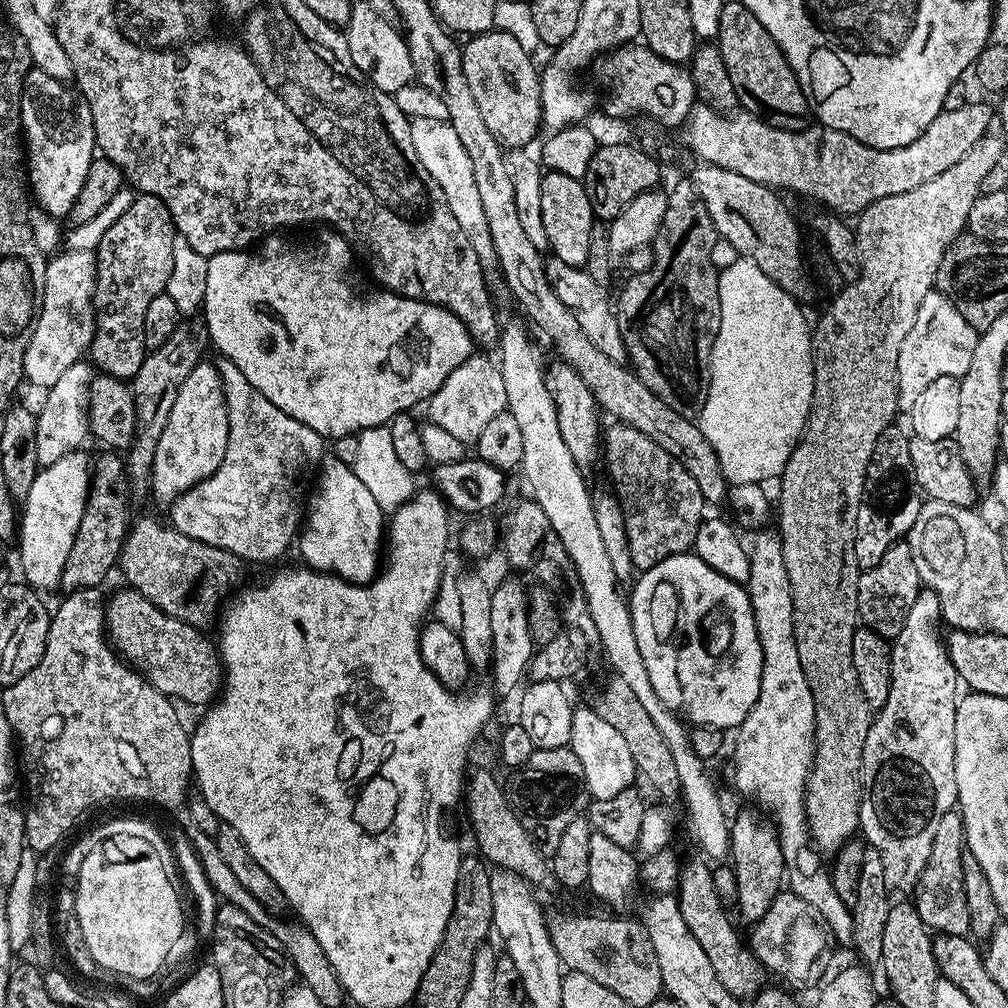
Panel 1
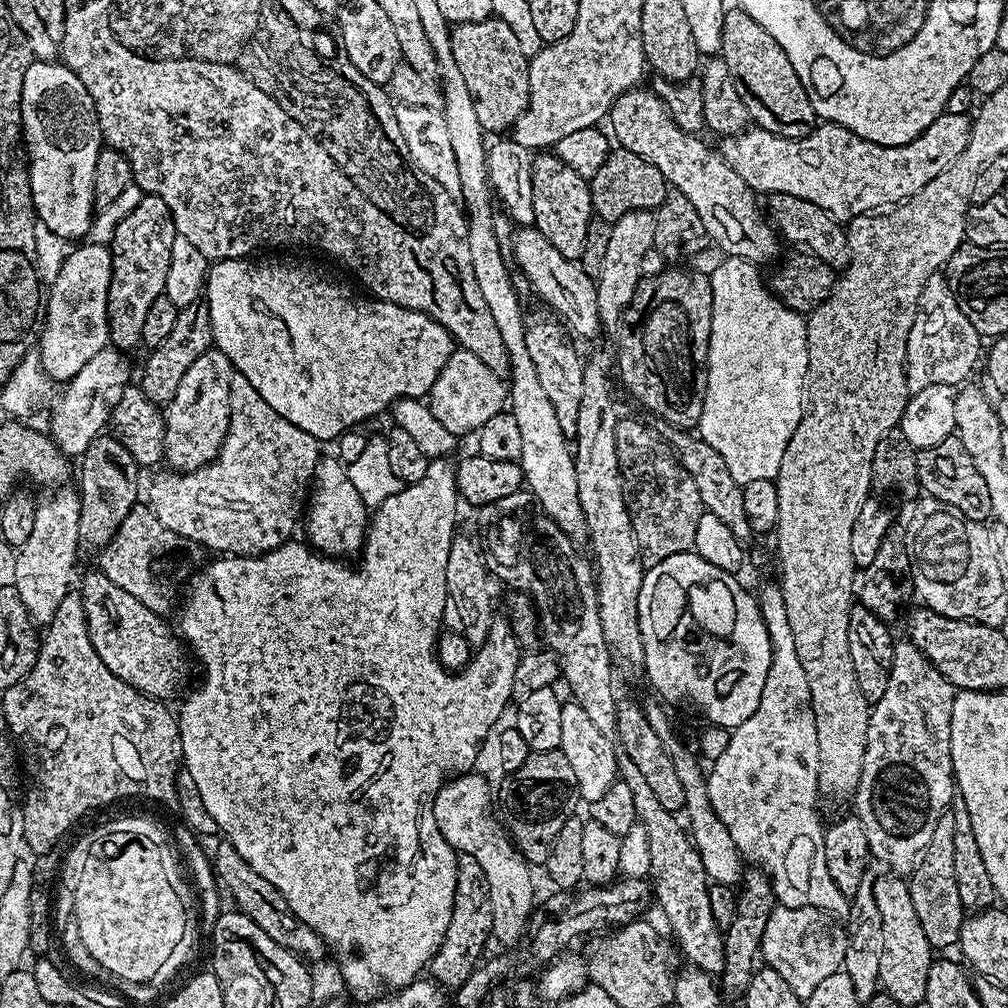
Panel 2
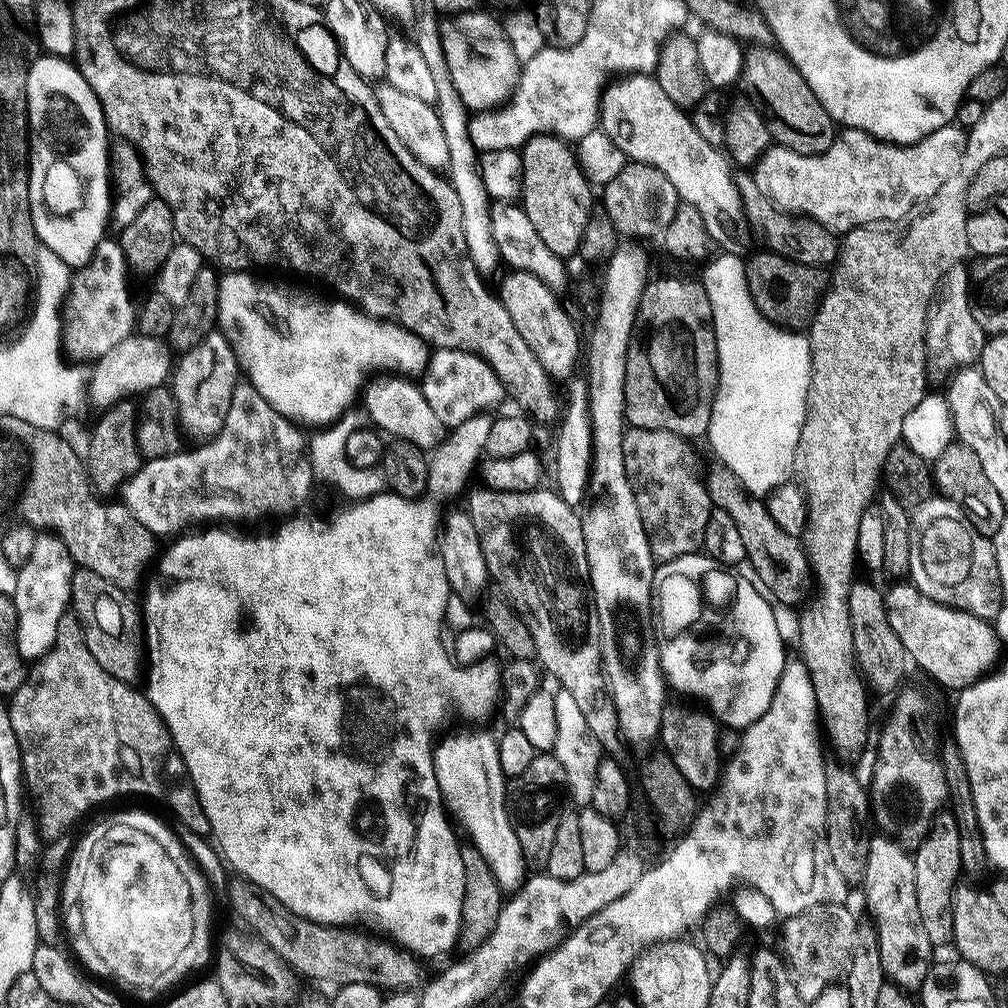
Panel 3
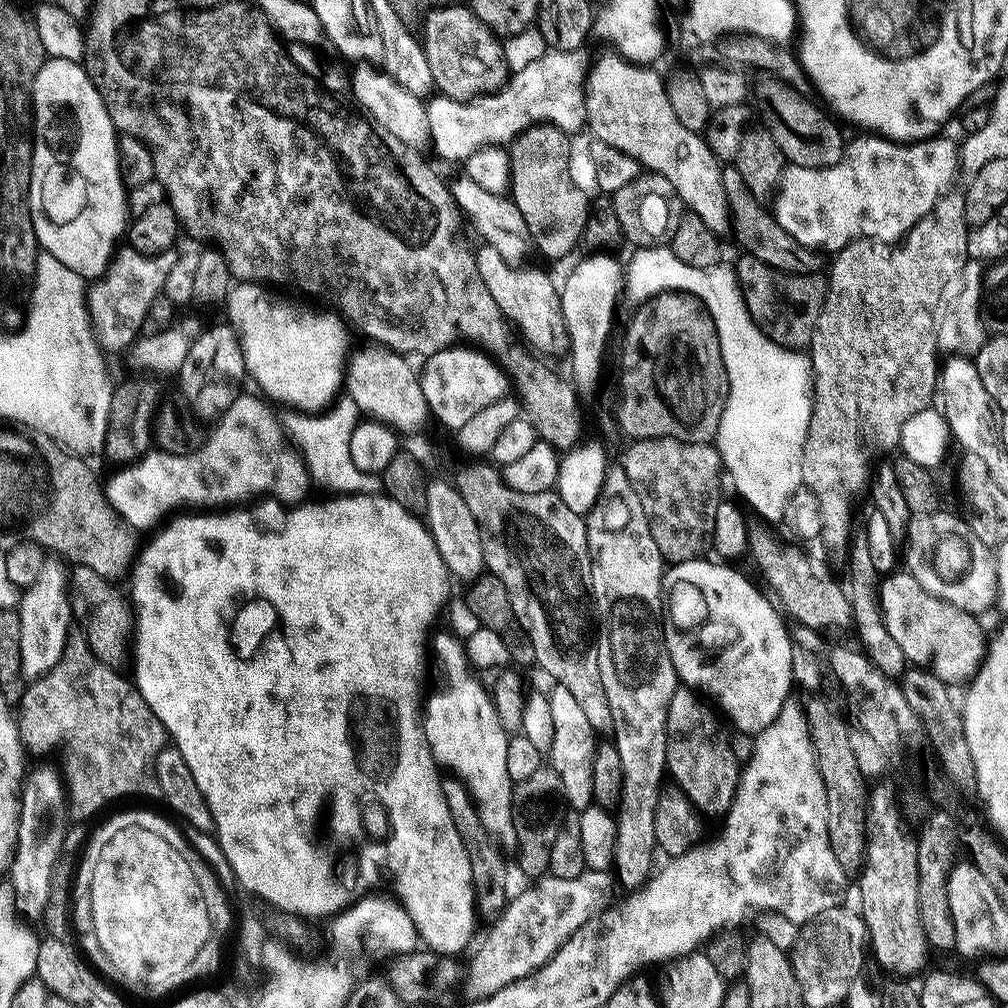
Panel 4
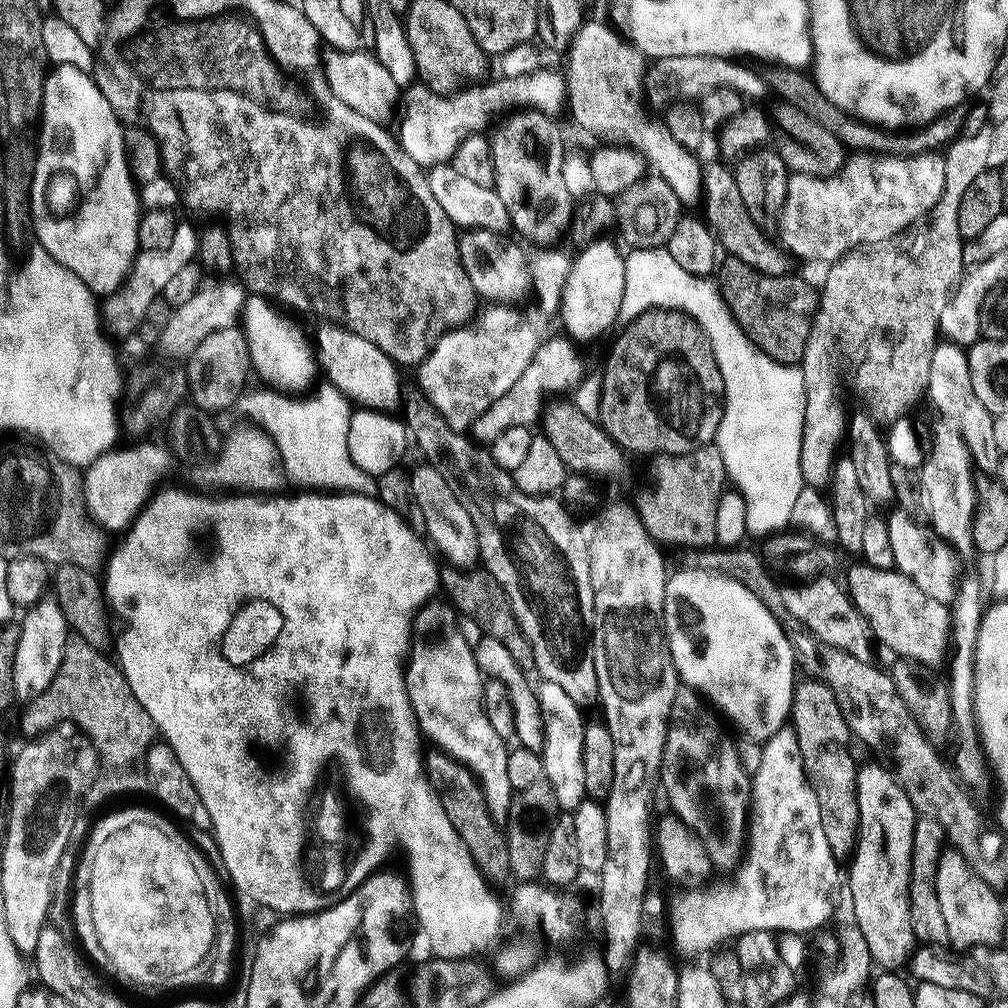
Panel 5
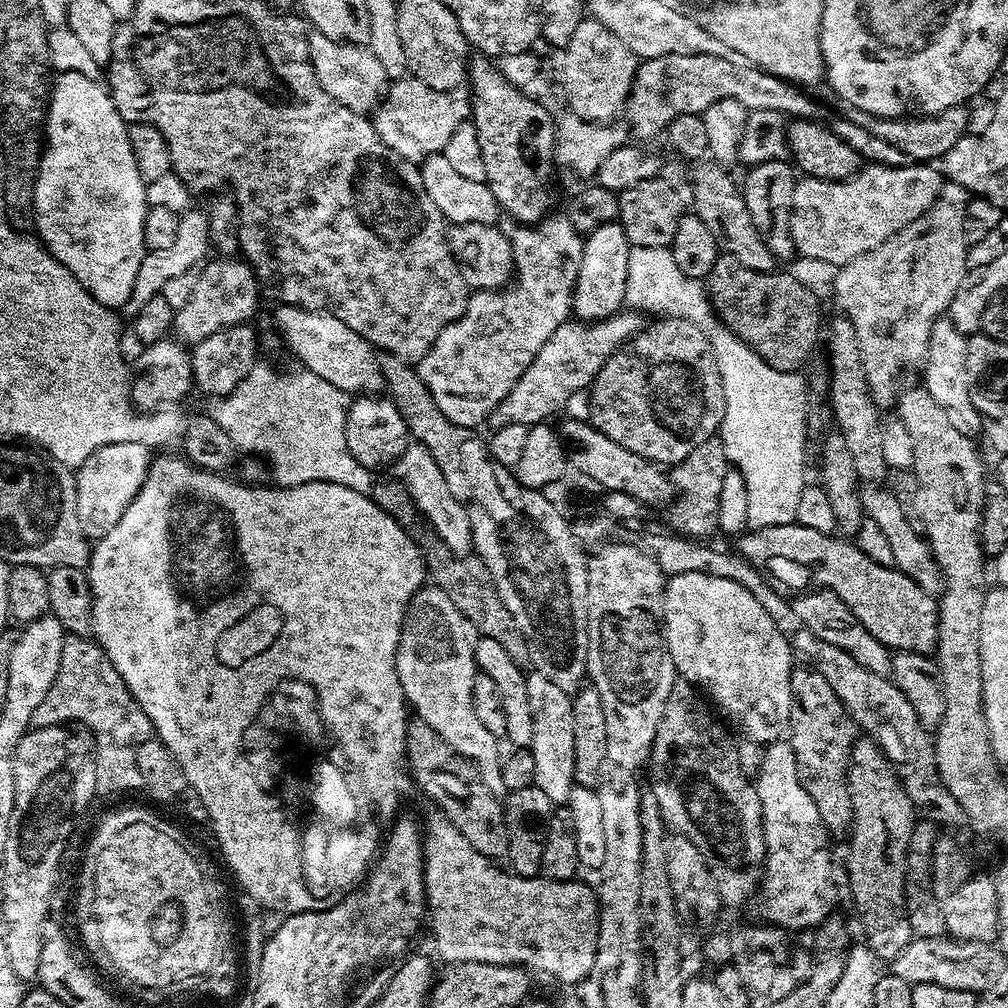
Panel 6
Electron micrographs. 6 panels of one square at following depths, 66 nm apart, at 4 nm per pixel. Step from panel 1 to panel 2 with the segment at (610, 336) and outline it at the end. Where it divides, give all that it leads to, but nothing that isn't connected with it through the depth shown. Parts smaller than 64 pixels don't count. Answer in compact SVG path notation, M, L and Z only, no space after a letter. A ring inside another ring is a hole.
M520 226L515 229L511 251L516 252L516 260L520 263L519 271L527 277L531 289L549 304L547 307L572 332L574 330L578 335L592 340L602 331L596 280L586 274L580 263L566 258L566 254L550 246L550 241L534 226Z

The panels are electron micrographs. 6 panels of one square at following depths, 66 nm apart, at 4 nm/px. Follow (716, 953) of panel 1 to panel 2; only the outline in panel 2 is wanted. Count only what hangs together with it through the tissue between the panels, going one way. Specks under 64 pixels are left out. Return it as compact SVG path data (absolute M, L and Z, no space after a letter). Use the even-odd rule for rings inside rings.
M623 750L617 751L616 770L618 778L630 786L634 794L634 810L642 821L642 831L648 835L650 846L651 877L654 879L655 903L664 911L680 948L689 956L695 967L709 974L719 974L724 970L724 937L714 914L710 914L709 878L703 868L702 858L692 843L692 837L685 825L676 821L677 817L658 802L650 791L644 776L636 763Z

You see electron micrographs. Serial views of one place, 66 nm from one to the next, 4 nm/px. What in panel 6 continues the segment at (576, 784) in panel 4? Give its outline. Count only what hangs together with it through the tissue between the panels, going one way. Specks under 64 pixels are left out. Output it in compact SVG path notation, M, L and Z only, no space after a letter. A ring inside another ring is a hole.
M535 670L527 673L528 697L530 698L530 710L534 718L534 738L530 750L534 754L534 766L536 767L535 787L546 790L546 798L550 798L553 805L564 806L572 799L572 792L576 784L574 770L574 718L572 717L572 696L569 693L558 690L550 678Z

